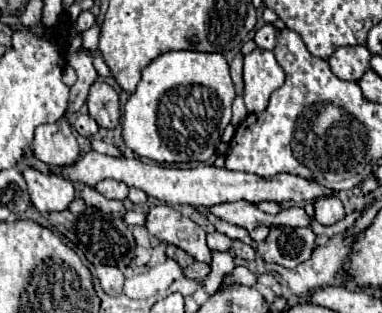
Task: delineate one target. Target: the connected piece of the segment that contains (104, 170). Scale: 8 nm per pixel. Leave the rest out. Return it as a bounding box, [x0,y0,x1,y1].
[20,151,330,205]

